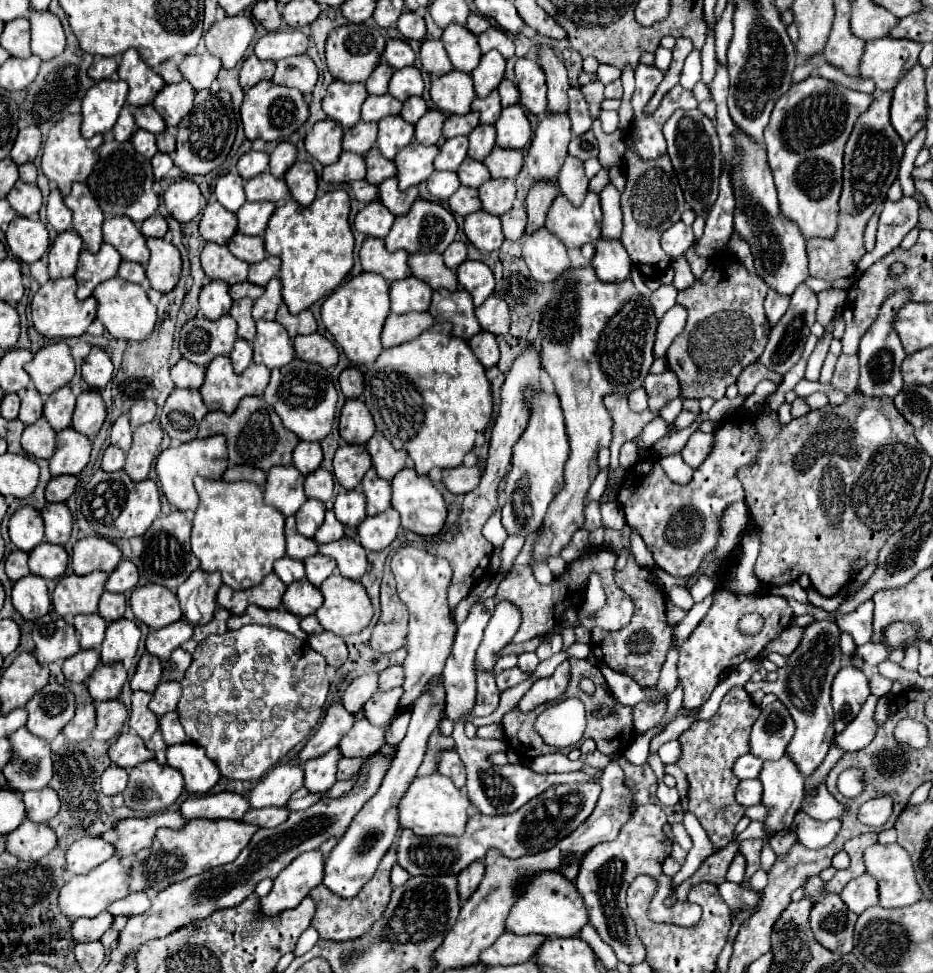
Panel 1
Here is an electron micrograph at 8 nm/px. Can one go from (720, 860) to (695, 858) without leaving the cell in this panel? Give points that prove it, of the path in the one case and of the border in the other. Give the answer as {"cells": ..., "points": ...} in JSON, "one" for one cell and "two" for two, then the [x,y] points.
{"cells":"two","points":[[678,902],[676,888],[685,879],[691,877],[699,869],[701,863],[716,850]]}

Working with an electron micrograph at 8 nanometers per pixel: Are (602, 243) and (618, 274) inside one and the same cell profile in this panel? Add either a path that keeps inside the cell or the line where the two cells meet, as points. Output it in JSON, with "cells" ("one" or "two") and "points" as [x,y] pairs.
{"cells":"one","points":[[610,259]]}

